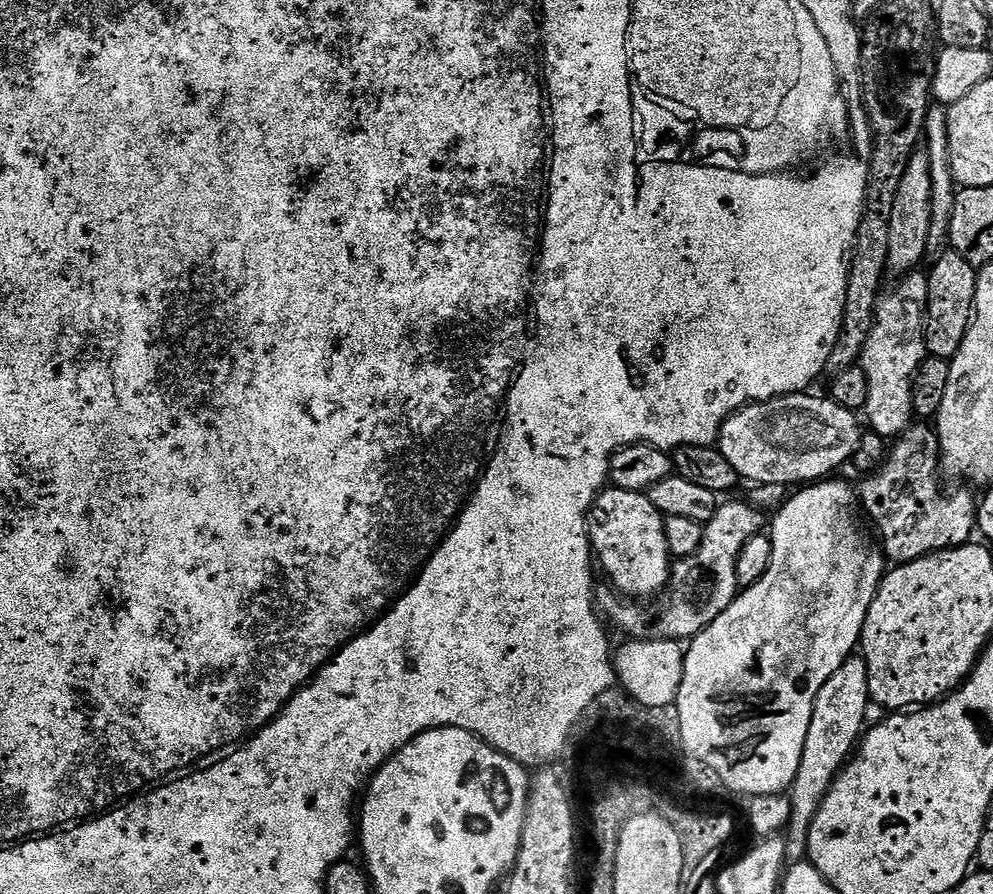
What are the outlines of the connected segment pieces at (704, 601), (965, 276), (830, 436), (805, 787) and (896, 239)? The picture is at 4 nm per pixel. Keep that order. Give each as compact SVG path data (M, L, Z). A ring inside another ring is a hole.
M732 500L729 504L721 503L717 507L714 518L704 525L704 537L698 550L686 558L676 560L671 565L666 585L666 597L669 604L664 612L647 612L639 608L636 602L620 602L615 604L608 600L604 608L608 616L625 632L625 637L633 640L658 640L664 637L679 642L691 641L697 636L722 610L726 610L738 595L738 578L736 562L742 546L750 542L750 538L761 535L766 528L766 516L761 509L751 503L743 504L740 500Z
M951 250L939 253L932 272L928 277L928 302L926 305L926 323L924 325L924 341L928 343L928 356L937 356L946 361L958 354L962 346L962 338L972 321L972 303L976 293L977 269L972 267L962 254Z
M797 394L776 396L772 400L760 400L756 404L746 404L733 412L720 426L718 447L721 454L730 462L741 481L752 480L757 484L783 484L785 486L804 486L809 482L820 482L831 477L835 468L840 468L856 452L860 444L860 424L857 413L838 406L831 400L820 396Z
M853 654L838 666L838 670L834 670L834 674L830 674L830 678L826 678L814 702L810 728L806 730L802 760L788 791L791 816L784 836L784 856L787 863L799 863L805 859L808 850L809 826L816 817L817 810L836 773L844 767L857 747L866 728L864 715L867 714L868 708L870 709L868 671L864 665L863 655Z
M924 150L913 152L908 159L898 190L894 194L894 206L890 206L888 219L888 267L893 277L903 278L919 269L928 252L928 234L932 221L932 183L930 182L930 162Z

